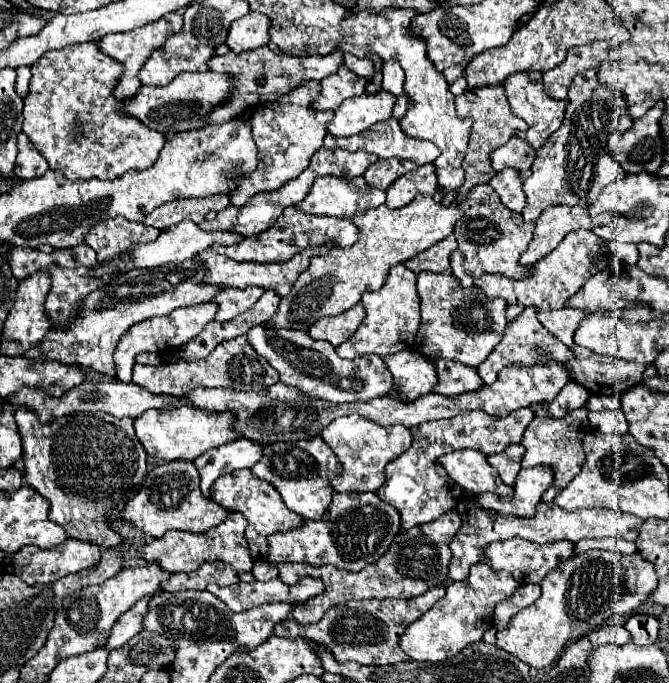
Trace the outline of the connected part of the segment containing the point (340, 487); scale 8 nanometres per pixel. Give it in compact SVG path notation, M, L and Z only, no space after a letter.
M357 414L337 418L327 428L323 428L321 438L331 446L337 454L339 462L343 464L343 474L333 480L335 492L377 492L379 486L385 482L385 464L403 454L411 446L411 432L409 428L395 424L395 426L381 426L371 420L365 420Z

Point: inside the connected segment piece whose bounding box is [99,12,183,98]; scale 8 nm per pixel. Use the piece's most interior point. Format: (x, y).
(132, 48)

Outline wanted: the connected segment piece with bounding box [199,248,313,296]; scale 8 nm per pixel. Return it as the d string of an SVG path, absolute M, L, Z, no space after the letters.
M211 248L199 252L199 258L207 264L209 274L205 276L205 282L209 284L219 284L219 286L229 286L229 288L247 288L247 286L261 286L265 290L273 288L273 292L277 292L279 296L287 296L289 288L293 288L293 280L297 280L297 276L309 266L309 258L313 256L311 248L307 248L305 252L299 252L297 256L293 256L291 260L285 262L275 262L275 264L253 264L253 262L235 262L231 258L225 256L217 256L217 252L213 252Z

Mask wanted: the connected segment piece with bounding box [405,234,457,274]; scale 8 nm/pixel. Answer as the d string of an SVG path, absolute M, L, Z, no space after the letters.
M447 236L445 240L441 240L441 244L435 244L433 248L421 252L415 256L413 260L407 260L405 266L409 270L413 270L415 274L423 272L423 270L431 270L431 272L447 272L449 270L449 256L451 252L457 248L457 240L455 236Z

